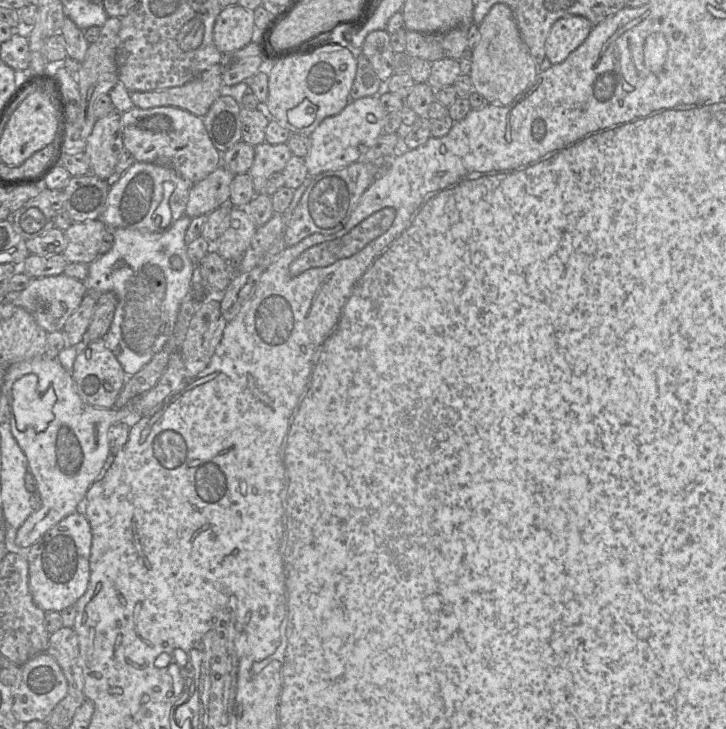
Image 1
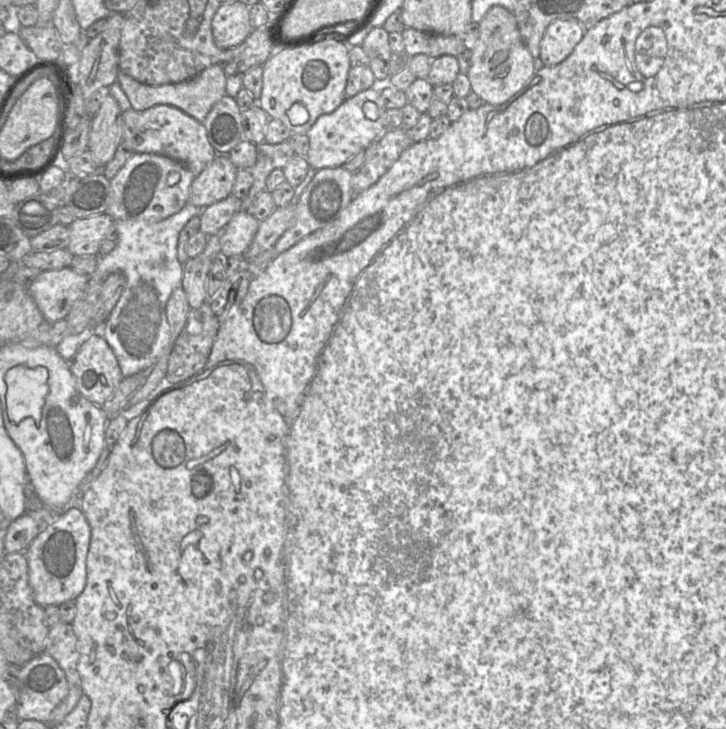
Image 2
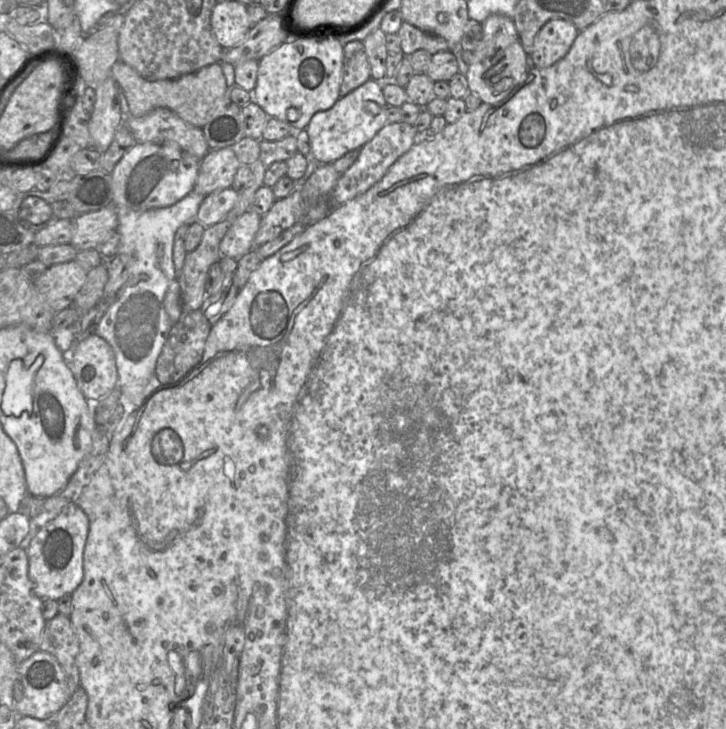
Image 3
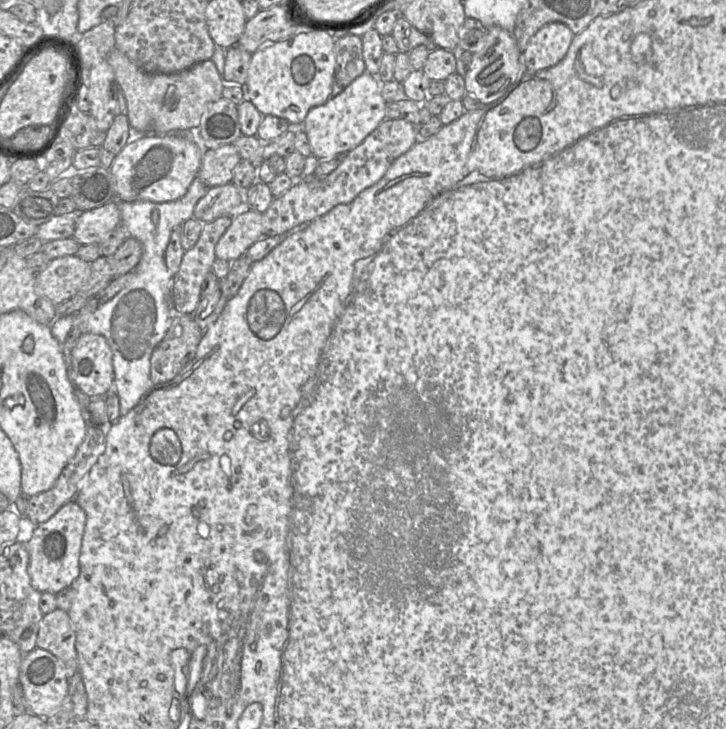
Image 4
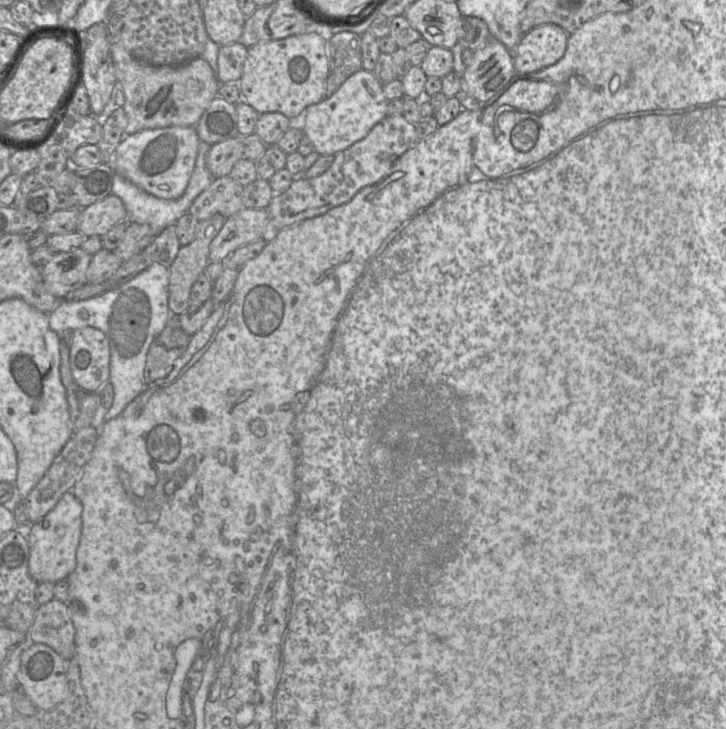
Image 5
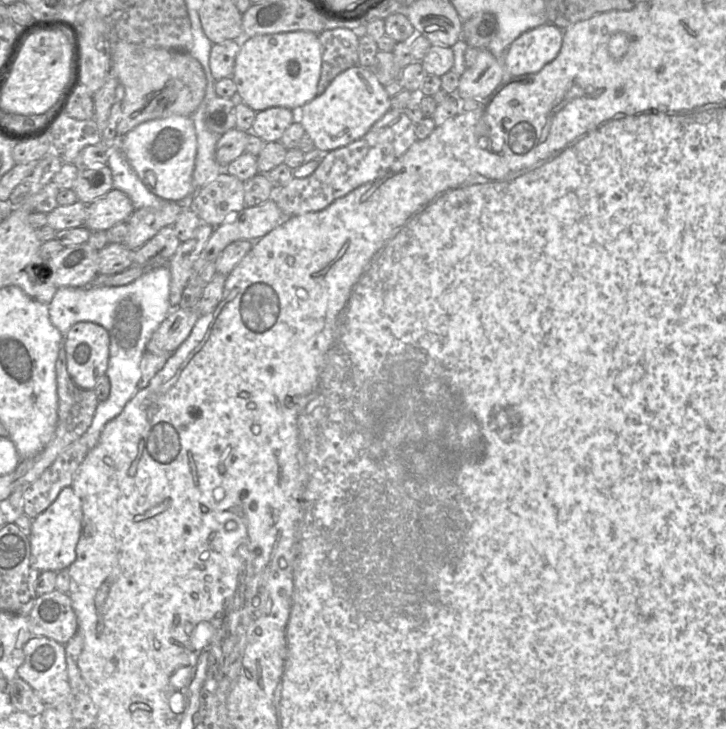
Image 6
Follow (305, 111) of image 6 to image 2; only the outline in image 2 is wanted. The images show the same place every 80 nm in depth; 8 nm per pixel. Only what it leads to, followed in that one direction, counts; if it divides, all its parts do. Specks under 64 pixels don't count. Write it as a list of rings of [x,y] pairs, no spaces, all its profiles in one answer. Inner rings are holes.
[[[374,85],[345,99],[334,112],[321,115],[307,132],[309,166],[316,170],[342,167],[361,150],[366,150],[386,131],[386,111],[380,85]]]

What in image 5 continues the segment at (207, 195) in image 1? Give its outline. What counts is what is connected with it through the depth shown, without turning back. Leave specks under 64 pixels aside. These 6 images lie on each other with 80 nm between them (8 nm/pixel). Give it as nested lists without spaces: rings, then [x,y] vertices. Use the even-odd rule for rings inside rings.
[[[242,137],[211,145],[207,155],[207,167],[214,178],[229,176],[233,166],[244,157]]]

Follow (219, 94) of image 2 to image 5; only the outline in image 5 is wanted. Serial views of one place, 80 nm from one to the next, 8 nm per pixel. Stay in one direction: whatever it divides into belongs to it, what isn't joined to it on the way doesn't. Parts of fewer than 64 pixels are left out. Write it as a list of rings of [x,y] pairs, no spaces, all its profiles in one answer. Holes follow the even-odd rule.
[[[115,41],[111,43],[111,56],[116,79],[125,94],[125,135],[171,126],[195,127],[204,111],[218,96],[221,83],[210,64],[202,57],[178,66],[153,66],[137,60]]]

